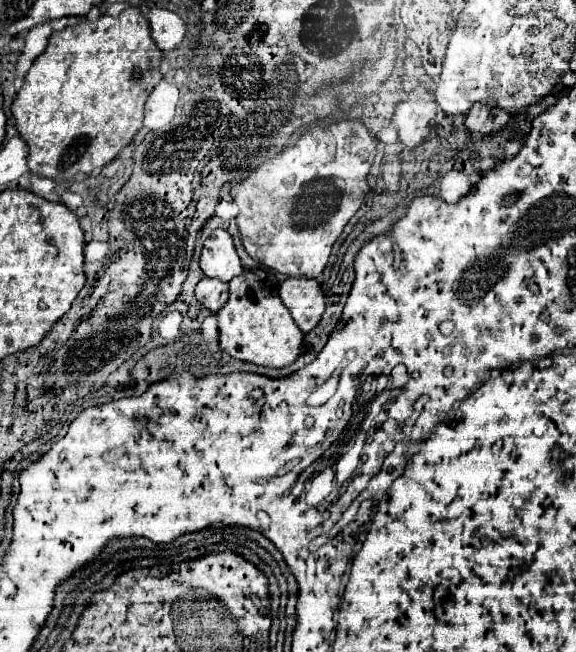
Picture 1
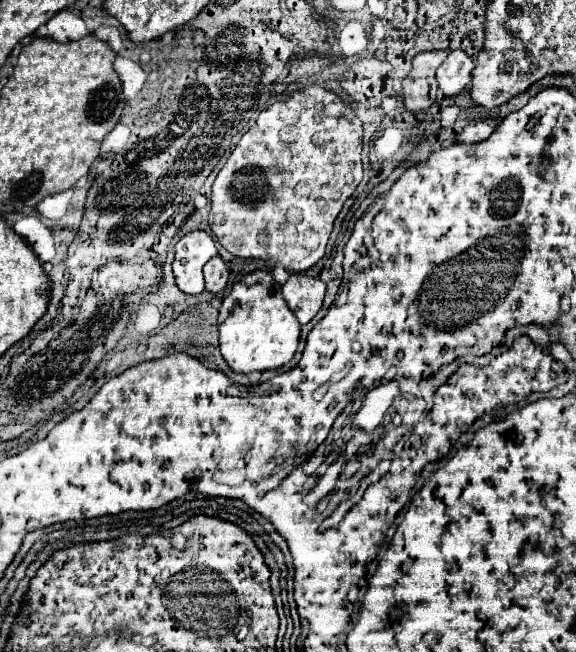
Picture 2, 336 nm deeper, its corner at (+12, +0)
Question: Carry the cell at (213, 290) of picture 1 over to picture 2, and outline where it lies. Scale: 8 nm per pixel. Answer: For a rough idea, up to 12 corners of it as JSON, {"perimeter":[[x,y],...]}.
{"perimeter":[[220,255],[204,265],[206,291],[220,293],[228,269]]}

